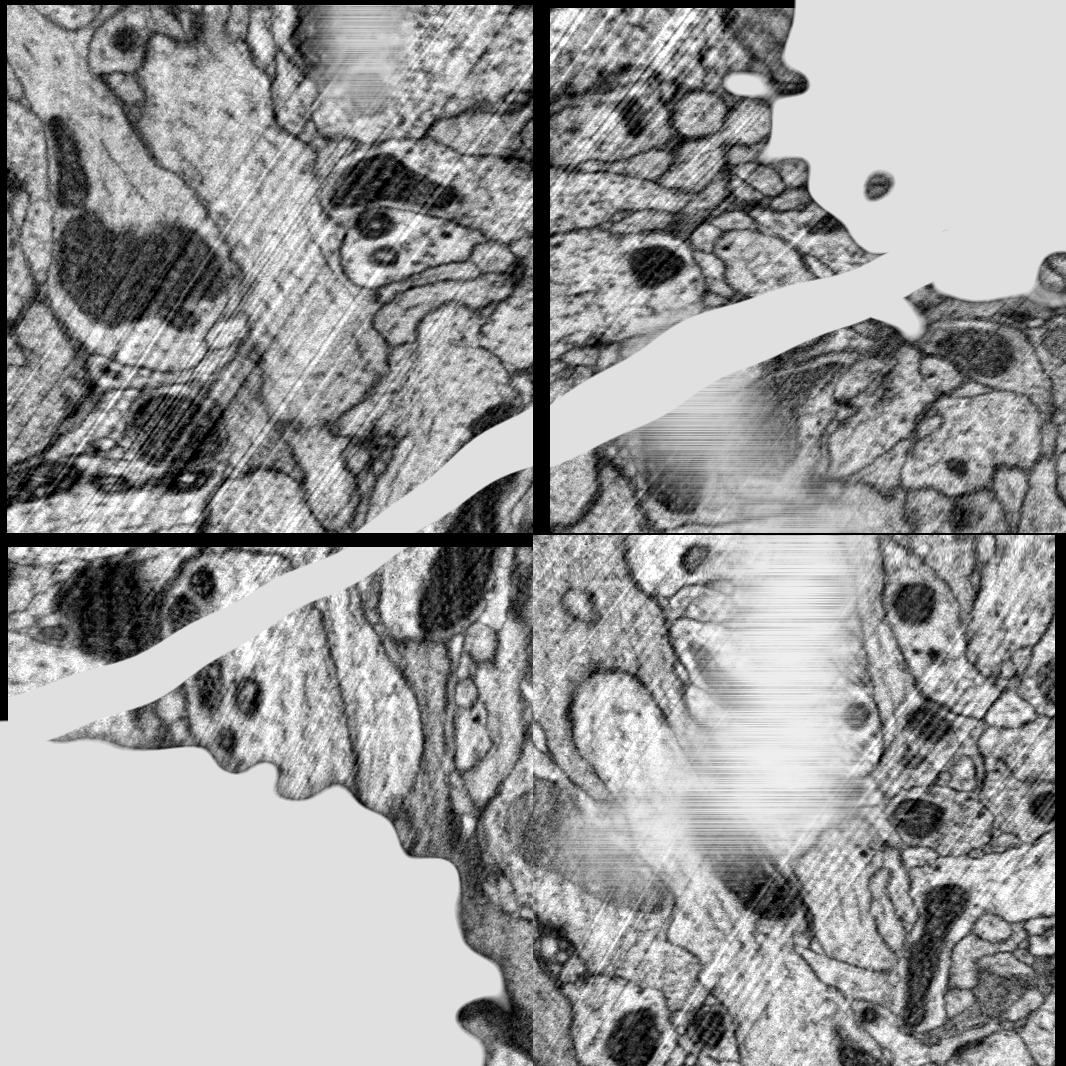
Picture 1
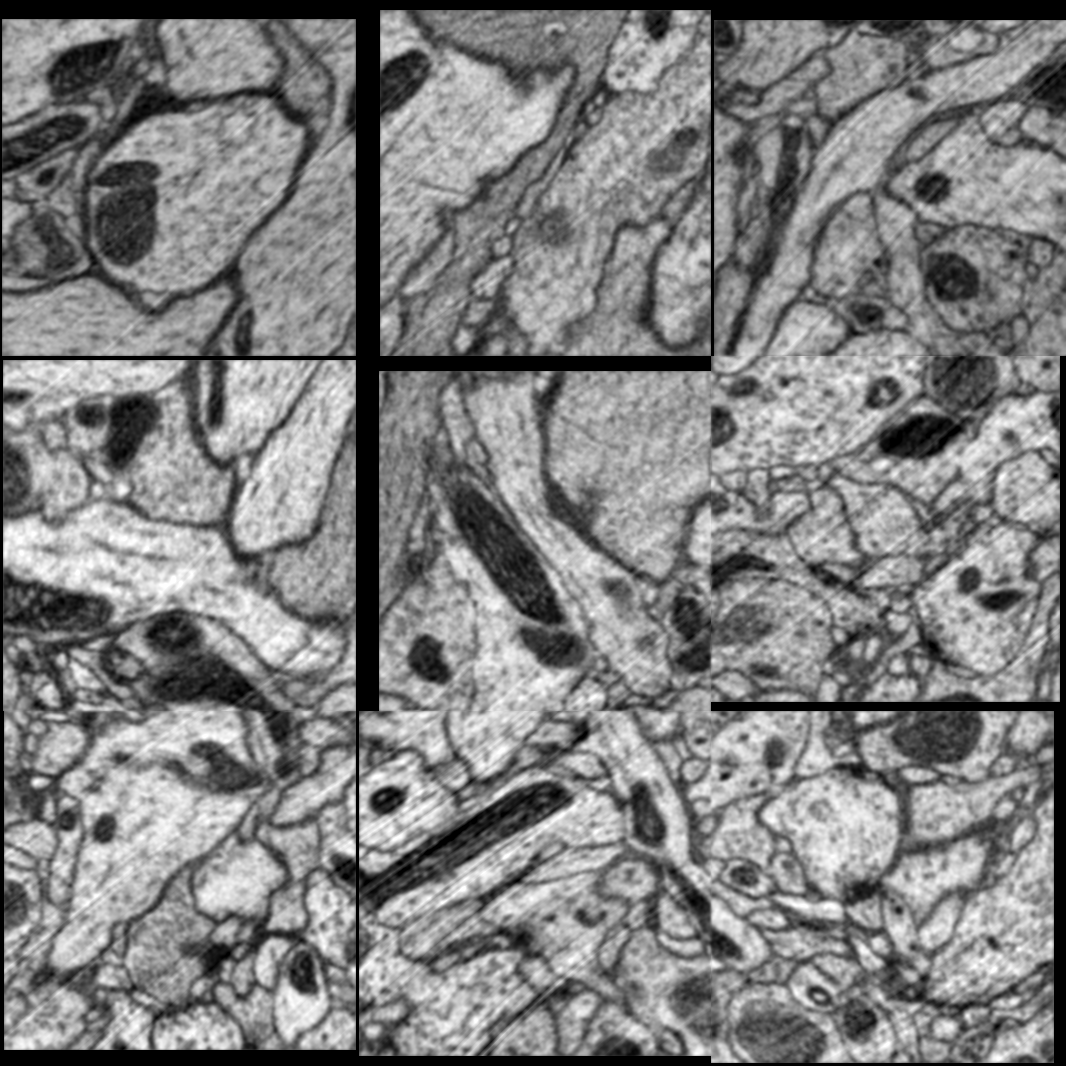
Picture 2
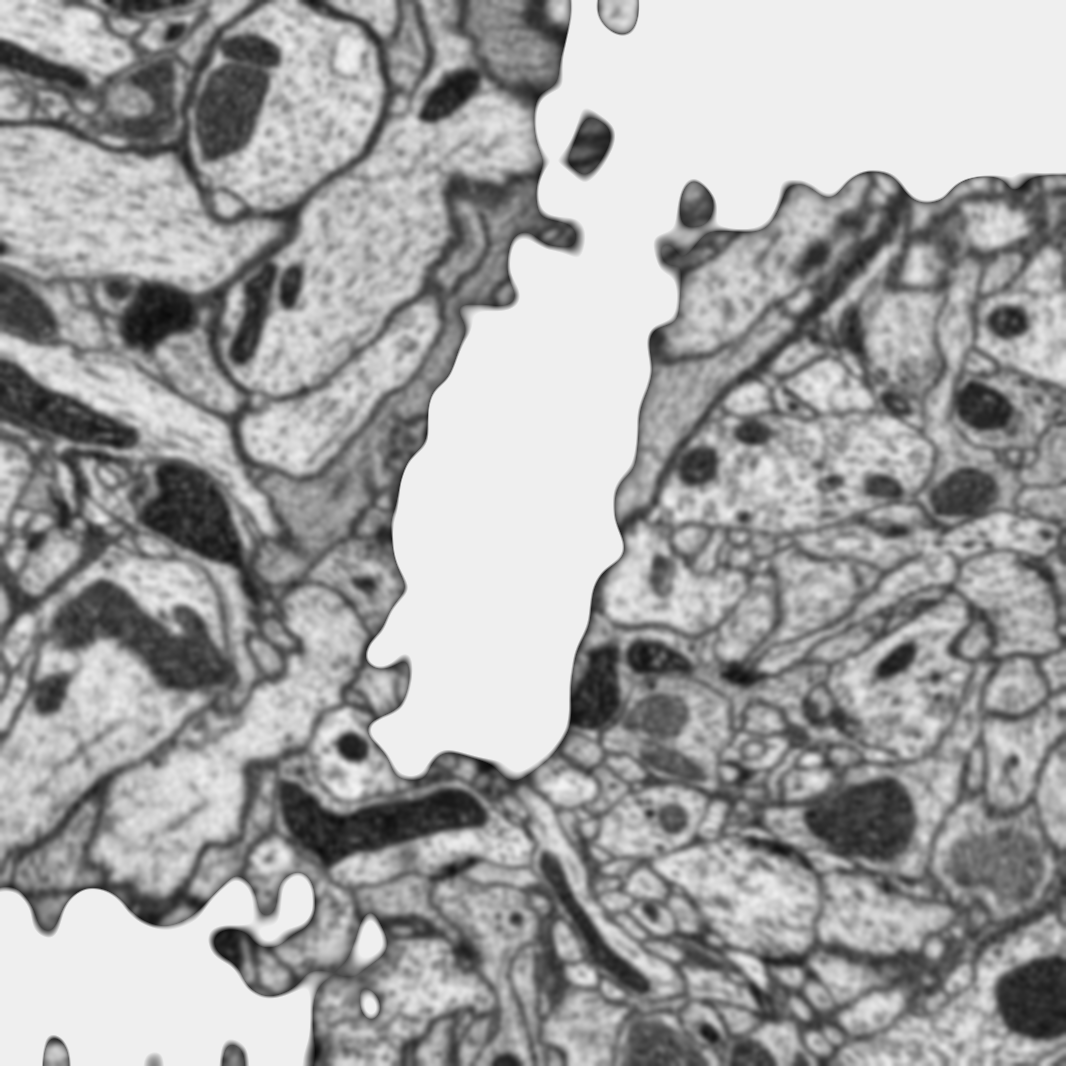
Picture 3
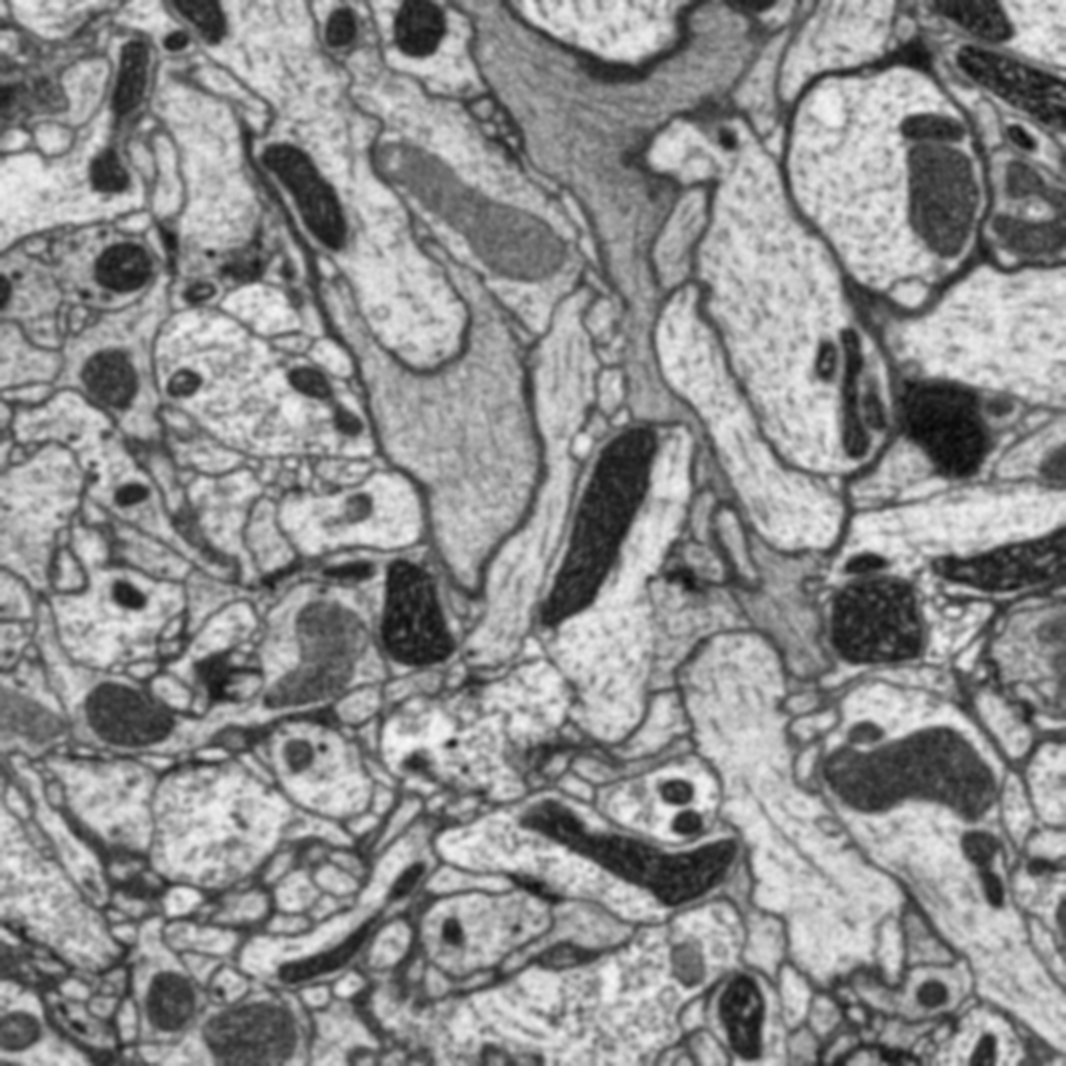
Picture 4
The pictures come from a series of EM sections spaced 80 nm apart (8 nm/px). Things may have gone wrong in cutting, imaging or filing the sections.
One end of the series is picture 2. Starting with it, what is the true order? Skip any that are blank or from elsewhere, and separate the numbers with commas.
2, 3, 4, 1

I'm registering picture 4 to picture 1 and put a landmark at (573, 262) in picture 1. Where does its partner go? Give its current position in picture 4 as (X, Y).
(500, 774)

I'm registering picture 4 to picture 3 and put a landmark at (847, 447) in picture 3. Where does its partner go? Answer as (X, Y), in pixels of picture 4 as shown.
(229, 356)

